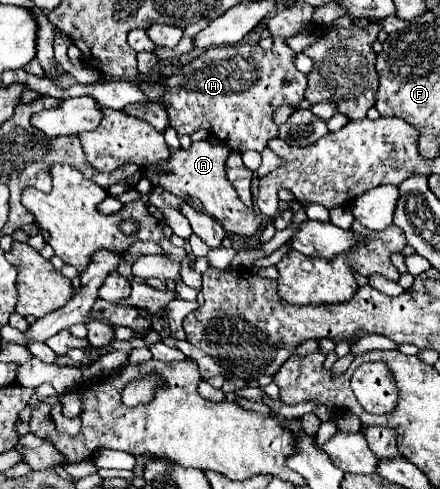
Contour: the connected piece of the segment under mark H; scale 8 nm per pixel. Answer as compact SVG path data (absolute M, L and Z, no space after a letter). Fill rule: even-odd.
M286 37L274 39L274 47L270 51L264 51L260 45L220 45L206 49L202 55L198 55L194 61L186 63L184 69L172 77L164 77L168 85L168 95L164 95L160 101L166 105L166 111L170 115L170 125L178 131L178 135L192 135L196 129L212 131L216 139L226 143L232 151L244 153L248 149L252 151L264 151L268 147L270 139L278 137L278 125L274 123L274 111L282 105L298 107L304 99L306 89L306 75L300 73L294 67L296 51L286 43Z

